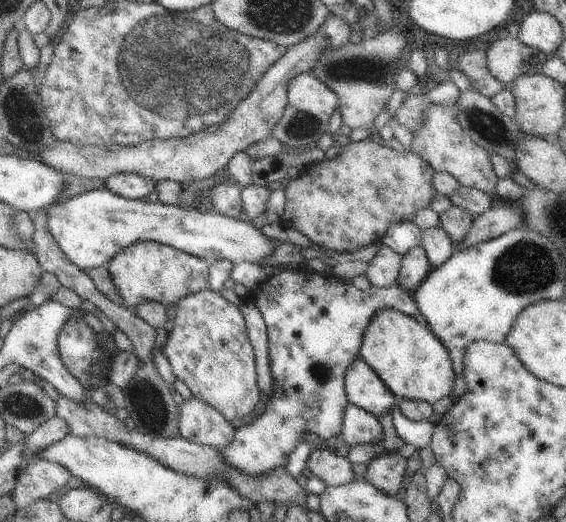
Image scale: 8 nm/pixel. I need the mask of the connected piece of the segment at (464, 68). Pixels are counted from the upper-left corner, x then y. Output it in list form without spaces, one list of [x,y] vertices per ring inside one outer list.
[[[472,50],[464,53],[458,59],[458,71],[470,81],[470,89],[477,91],[484,97],[492,99],[502,90],[511,89],[511,85],[500,83],[490,71],[486,61],[486,51]]]

